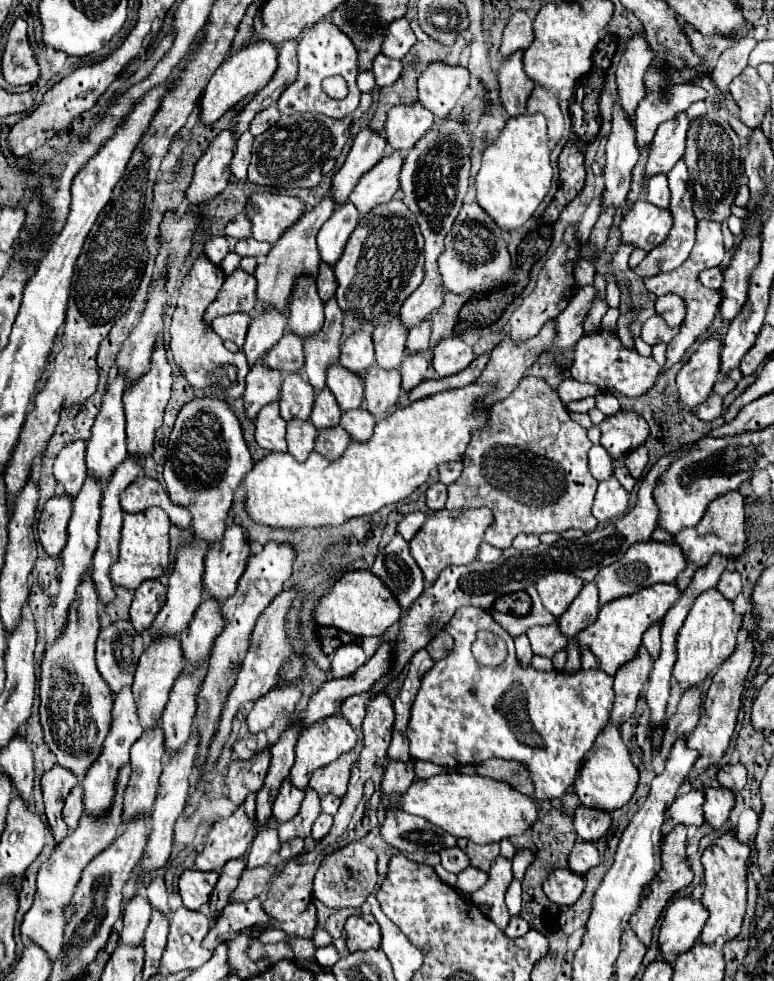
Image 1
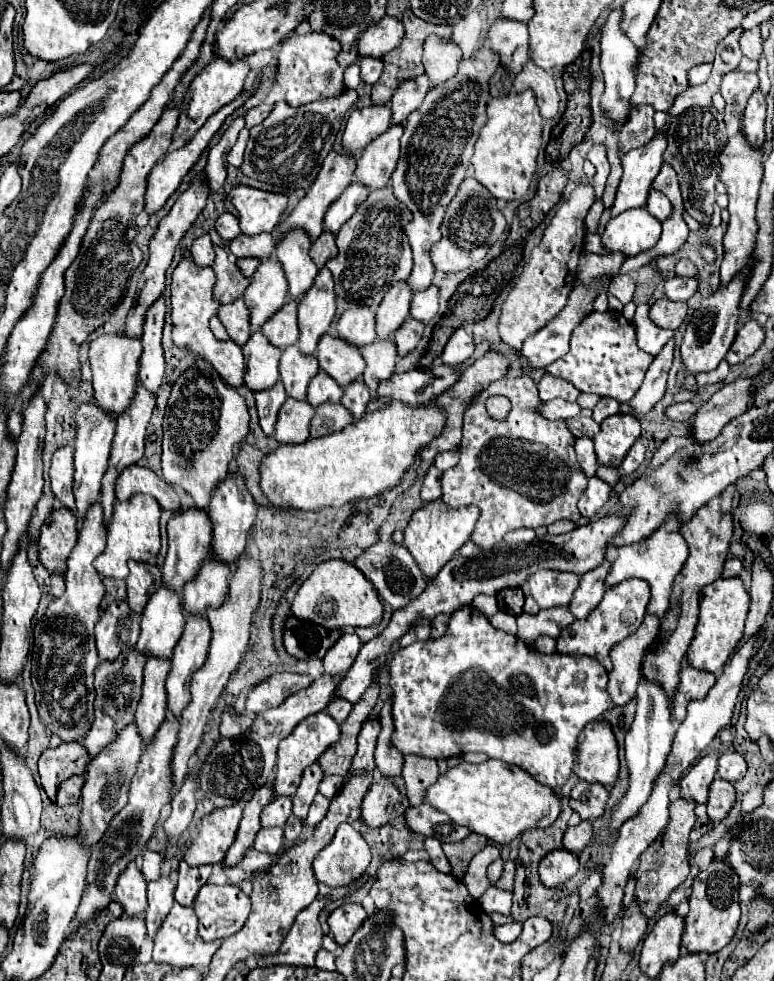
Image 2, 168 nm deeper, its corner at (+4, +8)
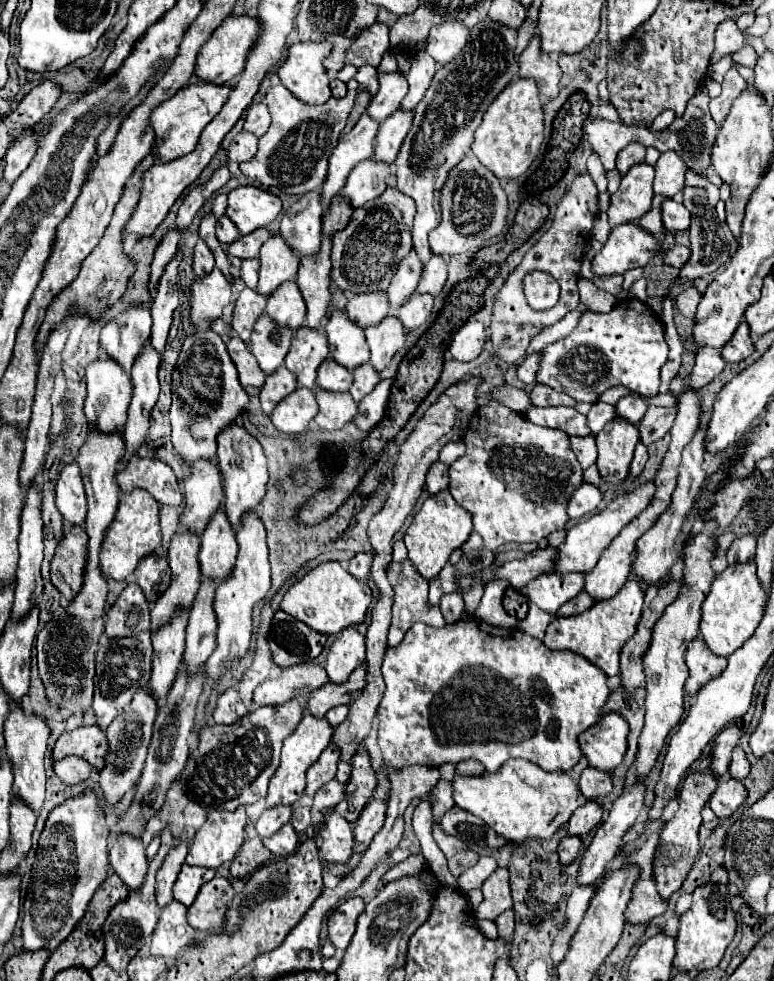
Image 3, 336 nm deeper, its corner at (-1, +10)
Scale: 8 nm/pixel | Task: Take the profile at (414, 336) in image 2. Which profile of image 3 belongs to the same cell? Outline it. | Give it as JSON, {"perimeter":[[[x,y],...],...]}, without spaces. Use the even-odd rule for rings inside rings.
{"perimeter":[[[414,294],[400,310],[398,310],[398,320],[404,324],[406,330],[416,330],[424,326],[432,314],[434,300],[432,296],[418,296]]]}

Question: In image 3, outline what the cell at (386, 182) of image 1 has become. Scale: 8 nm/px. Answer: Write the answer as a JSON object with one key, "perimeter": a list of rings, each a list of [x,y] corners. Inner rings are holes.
{"perimeter":[[[396,110],[390,118],[386,118],[376,134],[374,156],[370,160],[390,166],[398,156],[406,132],[410,130],[410,120],[412,120],[412,112],[404,112],[404,110]]]}

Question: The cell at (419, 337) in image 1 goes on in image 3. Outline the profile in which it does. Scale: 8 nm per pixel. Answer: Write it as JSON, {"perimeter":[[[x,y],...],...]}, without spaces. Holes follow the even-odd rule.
{"perimeter":[[[432,256],[430,262],[424,266],[424,272],[422,272],[422,280],[416,288],[418,294],[430,294],[430,296],[438,296],[446,284],[446,262],[444,258],[440,256]]]}

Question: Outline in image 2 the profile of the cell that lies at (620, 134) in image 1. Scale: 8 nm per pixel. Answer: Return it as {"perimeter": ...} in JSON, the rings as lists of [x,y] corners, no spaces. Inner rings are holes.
{"perimeter":[[[623,8],[611,10],[607,22],[601,28],[601,70],[605,76],[605,94],[601,98],[601,104],[605,108],[605,114],[613,120],[615,128],[621,128],[627,120],[629,114],[629,98],[635,90],[635,64],[639,58],[639,50],[633,46],[629,36],[621,30],[621,20],[623,20]]]}

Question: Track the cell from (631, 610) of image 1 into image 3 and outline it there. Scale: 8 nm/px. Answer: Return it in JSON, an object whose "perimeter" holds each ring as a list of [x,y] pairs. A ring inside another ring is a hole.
{"perimeter":[[[628,578],[622,590],[602,602],[594,602],[592,608],[588,608],[584,614],[578,616],[568,616],[568,618],[554,618],[554,622],[546,630],[544,644],[550,650],[572,650],[576,654],[586,656],[596,664],[606,676],[616,676],[618,674],[618,656],[626,640],[630,640],[636,632],[640,614],[644,606],[644,590],[638,580]]]}

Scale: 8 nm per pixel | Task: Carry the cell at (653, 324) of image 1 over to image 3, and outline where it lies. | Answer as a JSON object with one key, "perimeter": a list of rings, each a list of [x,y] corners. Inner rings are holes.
{"perimeter":[[[690,286],[690,288],[686,288],[684,292],[680,292],[674,300],[676,300],[676,308],[678,308],[680,314],[684,314],[684,316],[688,316],[688,318],[694,318],[696,306],[698,306],[698,302],[700,302],[700,292],[698,292],[694,286]]]}

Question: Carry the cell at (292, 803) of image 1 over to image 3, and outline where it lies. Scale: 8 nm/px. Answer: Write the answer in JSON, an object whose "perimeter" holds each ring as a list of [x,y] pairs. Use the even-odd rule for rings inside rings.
{"perimeter":[[[274,806],[274,808],[266,808],[258,822],[256,822],[256,832],[266,838],[270,834],[274,834],[280,826],[284,826],[286,822],[290,822],[292,818],[292,808],[290,806]]]}

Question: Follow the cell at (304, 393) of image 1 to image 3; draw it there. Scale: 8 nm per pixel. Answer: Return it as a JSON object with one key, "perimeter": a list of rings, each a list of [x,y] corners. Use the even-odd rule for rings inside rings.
{"perimeter":[[[302,326],[292,338],[290,352],[286,354],[286,368],[296,376],[298,384],[304,388],[314,388],[316,370],[328,358],[326,336],[318,332],[310,332],[310,328]]]}

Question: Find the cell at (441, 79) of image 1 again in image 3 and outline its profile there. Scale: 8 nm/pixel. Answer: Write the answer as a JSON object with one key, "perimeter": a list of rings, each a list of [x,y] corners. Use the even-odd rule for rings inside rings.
{"perimeter":[[[452,20],[452,22],[444,22],[440,26],[434,26],[430,30],[430,38],[426,44],[426,52],[440,64],[448,64],[452,62],[458,52],[466,46],[470,38],[470,32],[462,26],[462,22]]]}

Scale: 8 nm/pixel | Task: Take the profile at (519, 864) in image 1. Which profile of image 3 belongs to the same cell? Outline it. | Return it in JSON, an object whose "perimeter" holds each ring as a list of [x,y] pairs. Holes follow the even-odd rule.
{"perimeter":[[[498,868],[490,878],[482,884],[484,900],[478,908],[474,908],[474,914],[478,920],[488,918],[496,920],[498,914],[512,908],[512,894],[510,894],[510,872],[506,868]]]}

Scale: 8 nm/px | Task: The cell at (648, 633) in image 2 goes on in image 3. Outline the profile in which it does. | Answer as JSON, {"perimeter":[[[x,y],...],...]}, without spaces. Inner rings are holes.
{"perimeter":[[[672,580],[666,586],[662,586],[656,594],[656,598],[650,602],[648,608],[644,608],[642,618],[638,622],[638,632],[624,644],[620,652],[620,680],[626,692],[634,694],[638,688],[644,686],[644,672],[642,672],[642,656],[652,640],[652,628],[656,620],[662,616],[664,608],[672,604],[680,590],[680,580]]]}

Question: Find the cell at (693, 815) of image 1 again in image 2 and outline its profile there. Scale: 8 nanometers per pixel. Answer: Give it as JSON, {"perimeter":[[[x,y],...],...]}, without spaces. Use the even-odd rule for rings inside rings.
{"perimeter":[[[711,752],[705,754],[689,772],[687,776],[681,778],[679,782],[679,790],[681,790],[681,798],[691,798],[697,804],[705,804],[707,802],[707,794],[709,794],[709,786],[715,778],[717,772],[717,760],[719,754]]]}

